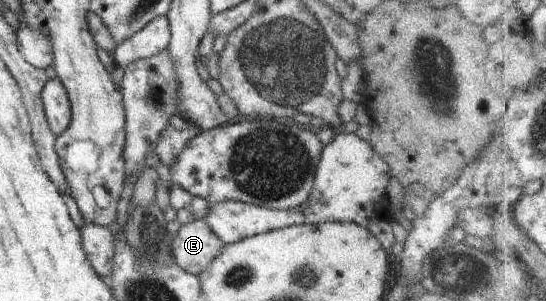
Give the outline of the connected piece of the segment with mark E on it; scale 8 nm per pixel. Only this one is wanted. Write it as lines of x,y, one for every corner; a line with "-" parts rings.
202,220
182,224
172,237
174,261
188,273
196,275
200,275
226,247

